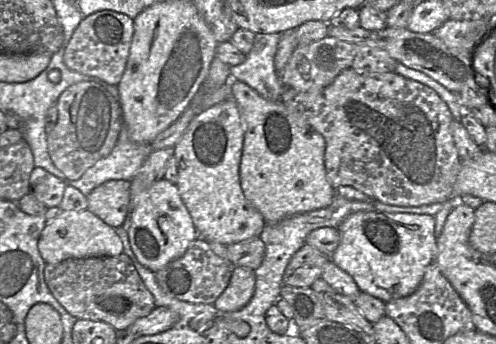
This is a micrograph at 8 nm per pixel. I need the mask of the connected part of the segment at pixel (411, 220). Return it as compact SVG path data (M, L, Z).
M356 212L337 228L340 243L331 260L353 278L361 292L384 303L406 297L418 288L426 268L435 261L435 223L433 216L425 214Z

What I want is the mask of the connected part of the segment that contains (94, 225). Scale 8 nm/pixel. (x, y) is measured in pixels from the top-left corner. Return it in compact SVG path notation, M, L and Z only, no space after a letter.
M62 210L60 215L49 222L41 233L38 241L39 252L46 263L56 264L71 258L114 257L123 253L123 243L115 228L107 225L89 210L80 212Z

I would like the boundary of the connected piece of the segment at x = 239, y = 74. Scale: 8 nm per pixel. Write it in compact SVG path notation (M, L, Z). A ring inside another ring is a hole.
M281 33L256 34L254 44L246 59L242 64L231 66L230 72L233 80L238 80L248 84L259 95L266 100L281 101L282 82L274 65L277 46L281 38Z

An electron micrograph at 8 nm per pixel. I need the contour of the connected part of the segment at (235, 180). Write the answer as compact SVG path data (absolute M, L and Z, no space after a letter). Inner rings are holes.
M233 98L225 99L199 114L174 147L178 167L177 189L198 237L223 245L259 237L266 222L246 199L240 184L244 143L242 113Z

